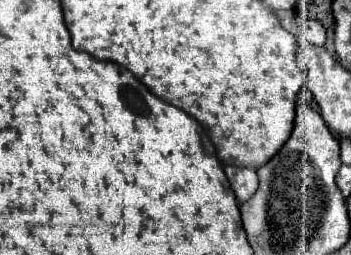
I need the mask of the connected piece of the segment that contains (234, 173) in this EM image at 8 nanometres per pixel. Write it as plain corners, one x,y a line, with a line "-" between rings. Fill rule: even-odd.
228,165
224,167
226,171
226,177
238,197
240,203
248,201
256,189
258,189
258,177
256,177
256,169
246,169
246,167
234,167
234,165

